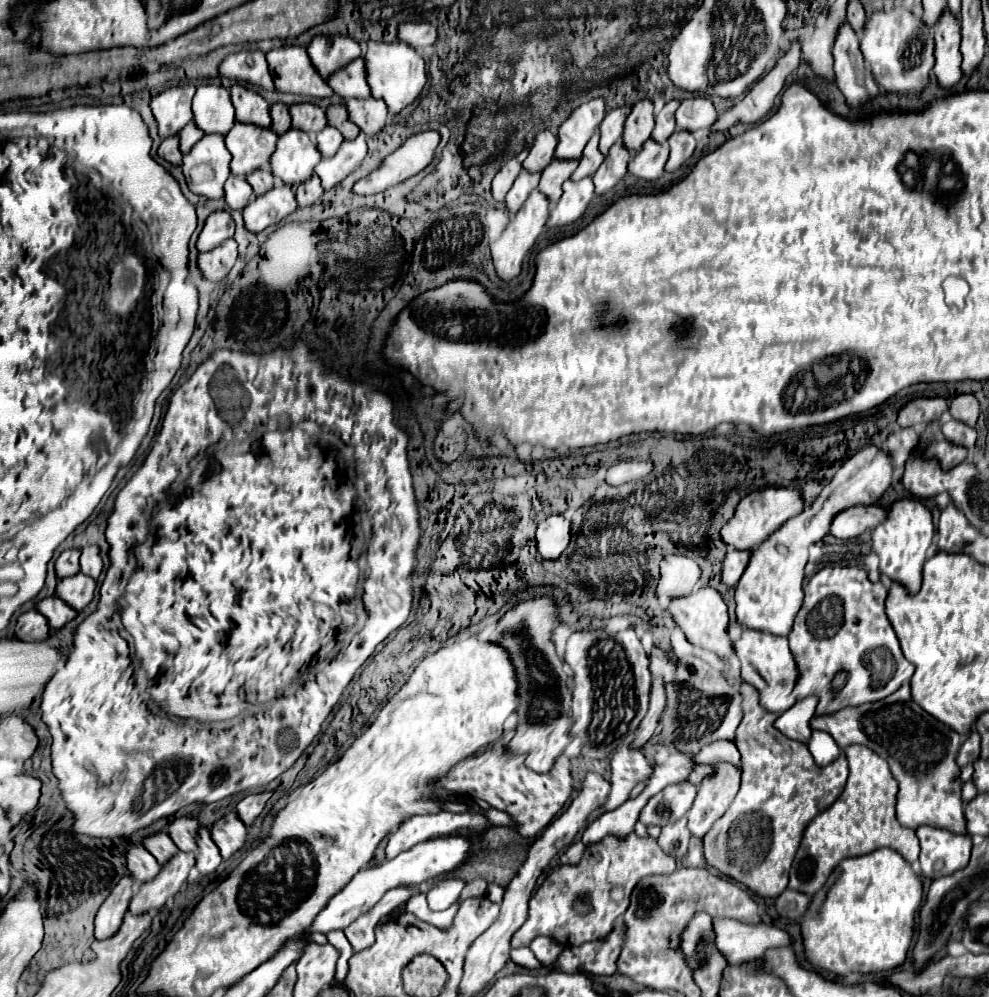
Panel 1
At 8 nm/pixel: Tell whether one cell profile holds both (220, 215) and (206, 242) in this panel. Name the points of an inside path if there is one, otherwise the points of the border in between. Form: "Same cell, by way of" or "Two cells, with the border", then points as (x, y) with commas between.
Same cell, by way of (208, 236)

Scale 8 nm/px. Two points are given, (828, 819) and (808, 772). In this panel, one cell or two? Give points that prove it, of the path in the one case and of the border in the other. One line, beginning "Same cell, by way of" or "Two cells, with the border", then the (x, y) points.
Two cells, with the border (788, 887), (790, 869), (795, 854), (799, 849), (805, 828), (817, 814), (829, 808), (845, 789), (849, 769), (845, 753), (842, 753)

